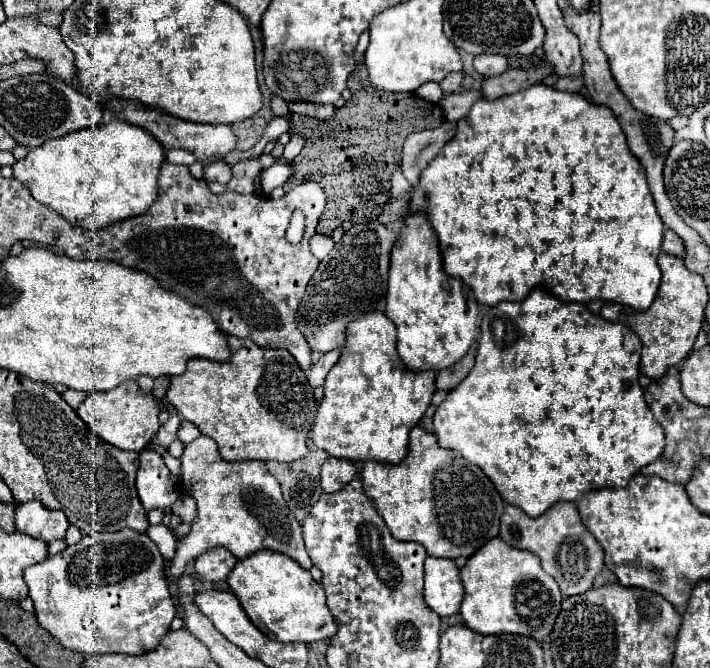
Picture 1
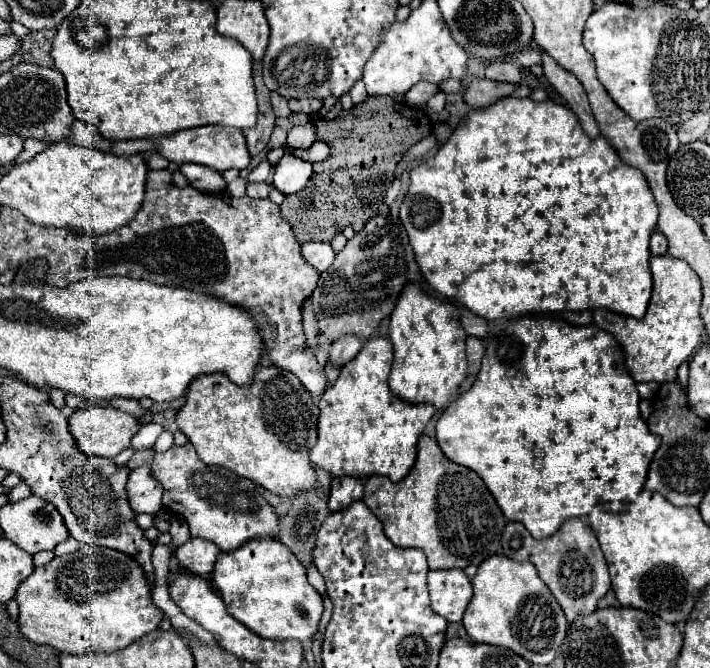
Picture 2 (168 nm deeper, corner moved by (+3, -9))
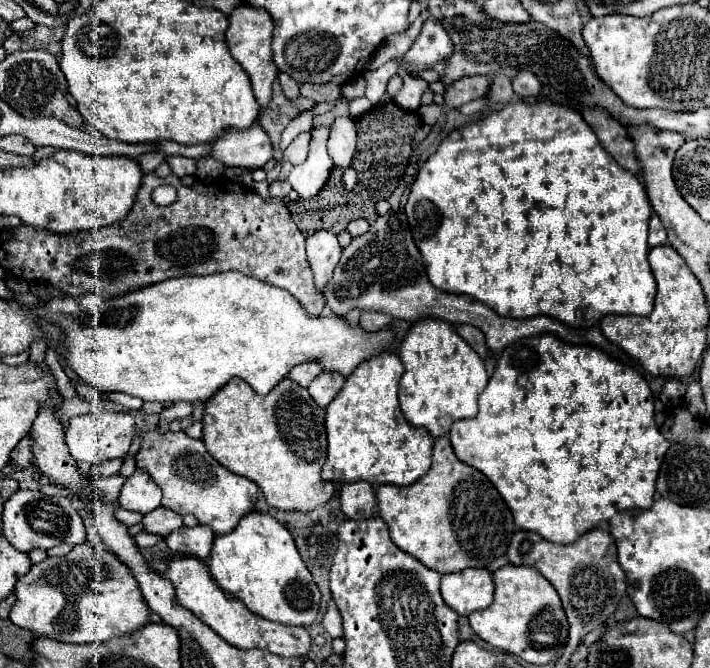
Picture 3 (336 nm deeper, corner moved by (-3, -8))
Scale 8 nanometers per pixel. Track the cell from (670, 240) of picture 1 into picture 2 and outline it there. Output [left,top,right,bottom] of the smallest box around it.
[650,231,668,255]

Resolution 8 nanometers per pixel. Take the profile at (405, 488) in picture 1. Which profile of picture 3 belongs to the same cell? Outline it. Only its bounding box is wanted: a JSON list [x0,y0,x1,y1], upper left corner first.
[376,436,516,574]

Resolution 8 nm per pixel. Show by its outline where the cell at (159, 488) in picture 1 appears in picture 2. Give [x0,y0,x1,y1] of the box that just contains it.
[126,465,162,515]

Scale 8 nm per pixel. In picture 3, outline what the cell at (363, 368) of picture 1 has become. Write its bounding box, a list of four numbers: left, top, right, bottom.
[322,352,434,486]

